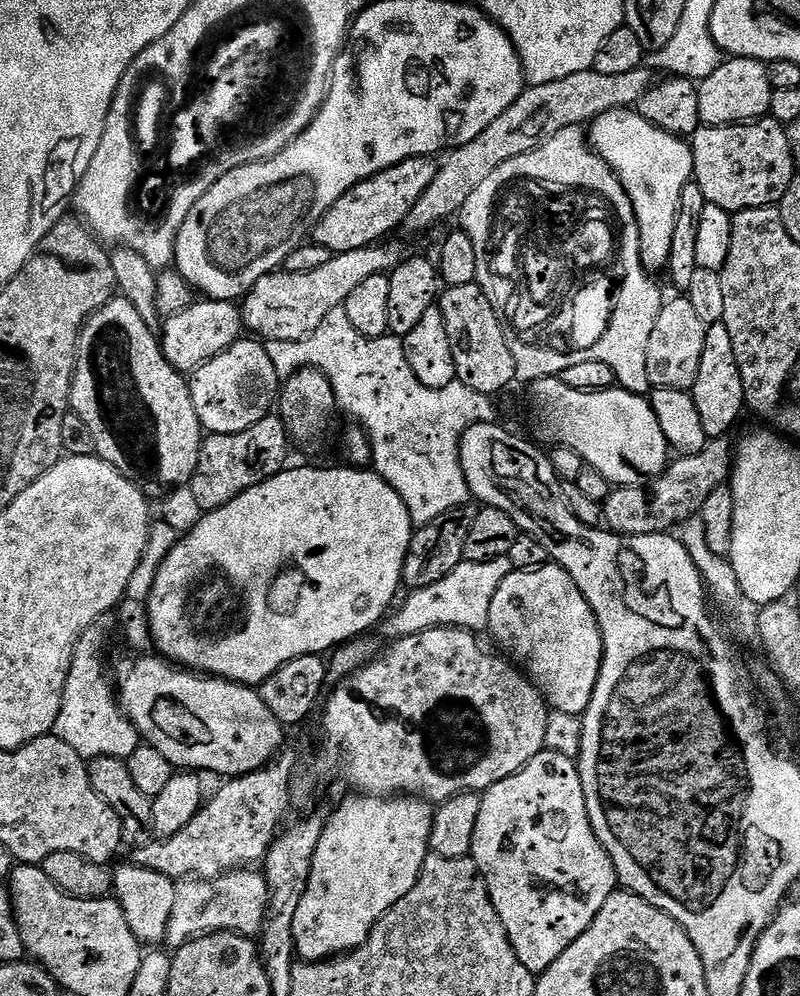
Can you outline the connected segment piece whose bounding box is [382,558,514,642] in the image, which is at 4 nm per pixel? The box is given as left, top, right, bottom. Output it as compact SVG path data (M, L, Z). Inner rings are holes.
M506 558L482 562L465 560L457 568L450 570L450 574L442 578L442 582L409 591L408 601L383 621L382 629L384 628L385 634L389 636L387 639L392 642L399 640L401 636L418 634L427 628L466 628L473 634L480 634L480 631L483 633L490 618L490 602L494 602L494 594L502 578L509 576L513 570L511 562Z

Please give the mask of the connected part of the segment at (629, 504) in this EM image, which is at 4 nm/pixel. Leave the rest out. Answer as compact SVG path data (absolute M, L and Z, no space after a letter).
M712 438L704 449L693 456L681 455L673 459L664 473L651 481L649 488L616 486L608 493L602 505L602 520L607 531L617 536L649 536L668 534L684 520L697 515L712 491L729 479L734 460L734 448L724 438Z

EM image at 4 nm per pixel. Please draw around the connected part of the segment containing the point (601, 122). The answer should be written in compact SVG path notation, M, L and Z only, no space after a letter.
M632 108L604 113L591 121L588 130L587 143L609 164L633 204L632 212L641 231L641 262L652 274L658 273L659 268L667 269L680 195L693 179L689 141L646 122Z

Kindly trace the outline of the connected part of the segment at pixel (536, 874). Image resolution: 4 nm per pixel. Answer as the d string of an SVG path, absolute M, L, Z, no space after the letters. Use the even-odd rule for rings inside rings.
M547 750L530 758L530 762L526 762L526 766L522 770L518 770L510 778L498 782L494 786L490 786L488 791L480 796L478 826L474 826L471 859L475 860L476 871L484 879L487 899L491 900L502 926L506 926L506 934L510 938L514 954L518 954L522 966L526 966L526 970L530 970L533 974L546 971L592 925L598 910L602 910L602 906L606 906L606 898L610 898L610 894L617 891L618 888L616 867L612 864L612 859L608 857L608 851L602 846L602 842L592 829L592 823L588 817L586 794L582 790L582 778L577 761L562 758L562 754L554 754Z

